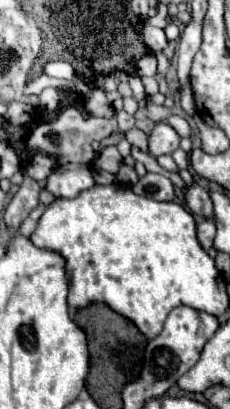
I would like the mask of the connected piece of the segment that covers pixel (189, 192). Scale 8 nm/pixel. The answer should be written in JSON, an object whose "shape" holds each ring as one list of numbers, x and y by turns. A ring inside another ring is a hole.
{"shape":[[191,182,191,184,185,184,185,202,187,202,187,208,193,212,193,214,199,214,203,218,213,218,213,204,211,204,211,196,205,188,201,188,199,184]]}

